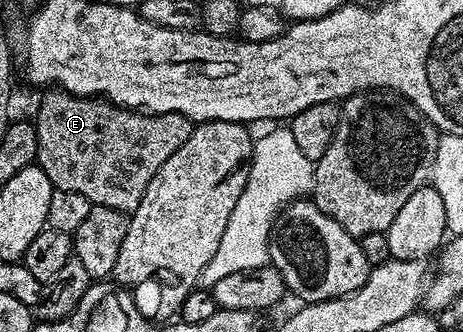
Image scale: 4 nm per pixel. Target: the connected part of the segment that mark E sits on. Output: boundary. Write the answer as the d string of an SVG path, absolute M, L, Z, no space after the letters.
M48 88L40 98L34 125L38 136L35 165L50 176L50 184L58 190L82 192L93 206L105 206L131 212L138 208L150 180L174 156L174 152L192 134L194 126L180 114L150 114L116 106L107 98L80 98L59 88Z

